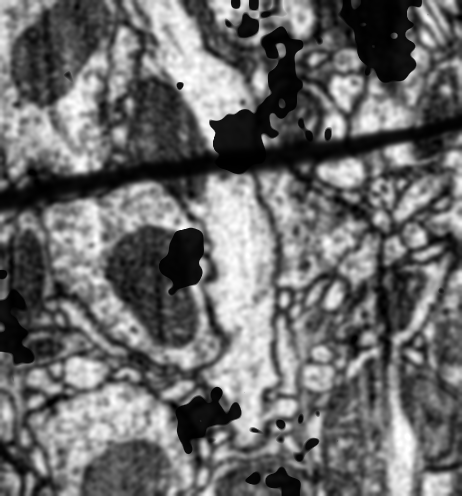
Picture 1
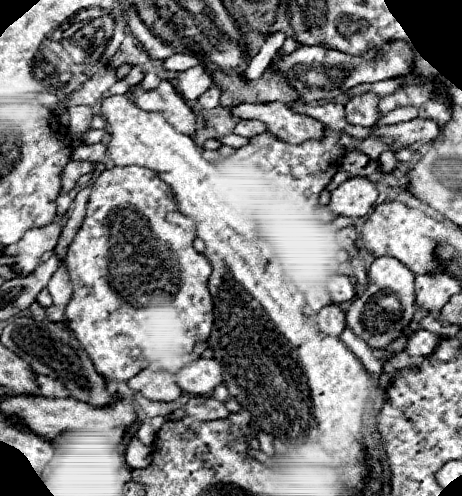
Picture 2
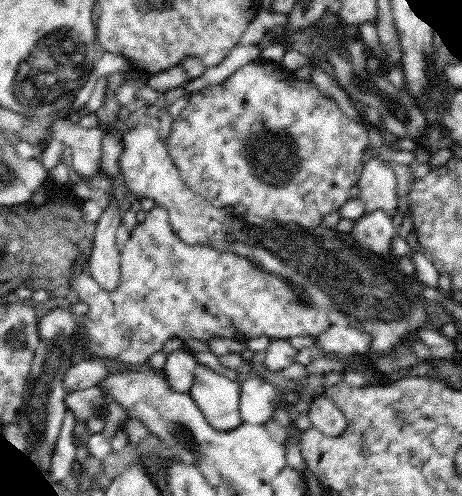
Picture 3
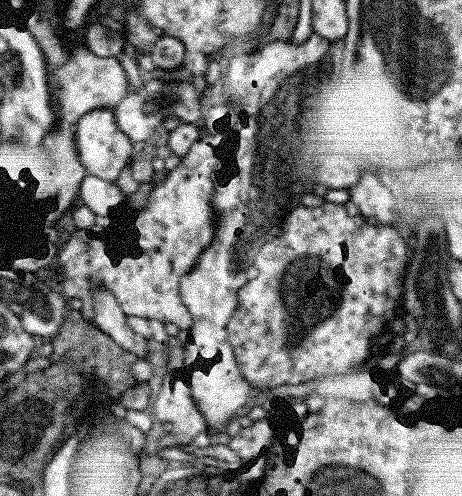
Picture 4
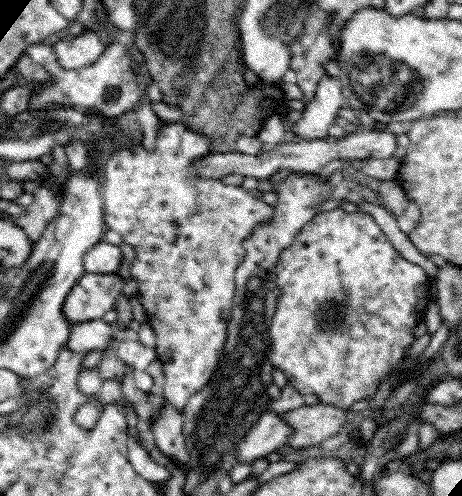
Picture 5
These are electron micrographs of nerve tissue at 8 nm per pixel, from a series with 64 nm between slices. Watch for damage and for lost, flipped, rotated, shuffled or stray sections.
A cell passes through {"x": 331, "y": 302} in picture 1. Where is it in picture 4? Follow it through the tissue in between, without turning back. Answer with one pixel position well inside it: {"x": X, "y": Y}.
{"x": 140, "y": 326}

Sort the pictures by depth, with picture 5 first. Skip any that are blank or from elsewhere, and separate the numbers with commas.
5, 3, 4, 2, 1

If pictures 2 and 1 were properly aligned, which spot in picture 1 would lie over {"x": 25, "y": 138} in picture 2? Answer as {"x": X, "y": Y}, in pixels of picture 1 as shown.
{"x": 160, "y": 460}

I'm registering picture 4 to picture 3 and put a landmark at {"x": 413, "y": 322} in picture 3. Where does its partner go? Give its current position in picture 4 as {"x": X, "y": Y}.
{"x": 301, "y": 71}

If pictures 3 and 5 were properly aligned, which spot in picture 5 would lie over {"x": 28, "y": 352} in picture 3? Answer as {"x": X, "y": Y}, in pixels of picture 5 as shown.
{"x": 97, "y": 107}

